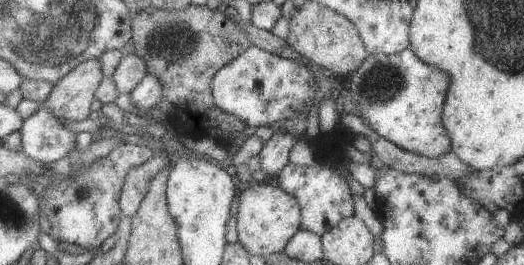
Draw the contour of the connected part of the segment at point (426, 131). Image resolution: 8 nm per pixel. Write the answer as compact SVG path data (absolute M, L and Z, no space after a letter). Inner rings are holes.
M406 48L394 55L371 55L351 75L346 94L353 96L361 117L384 139L401 149L427 158L452 152L452 143L443 126L443 109L451 77L423 63Z

